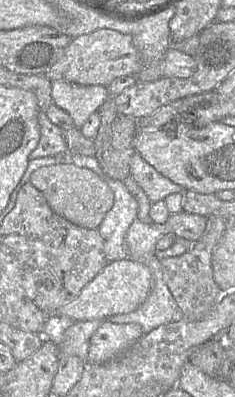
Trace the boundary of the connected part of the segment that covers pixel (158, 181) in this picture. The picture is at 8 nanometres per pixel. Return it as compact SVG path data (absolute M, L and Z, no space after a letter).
M138 152L130 160L130 175L142 188L151 203L161 201L175 193L184 193L184 188L160 174Z

